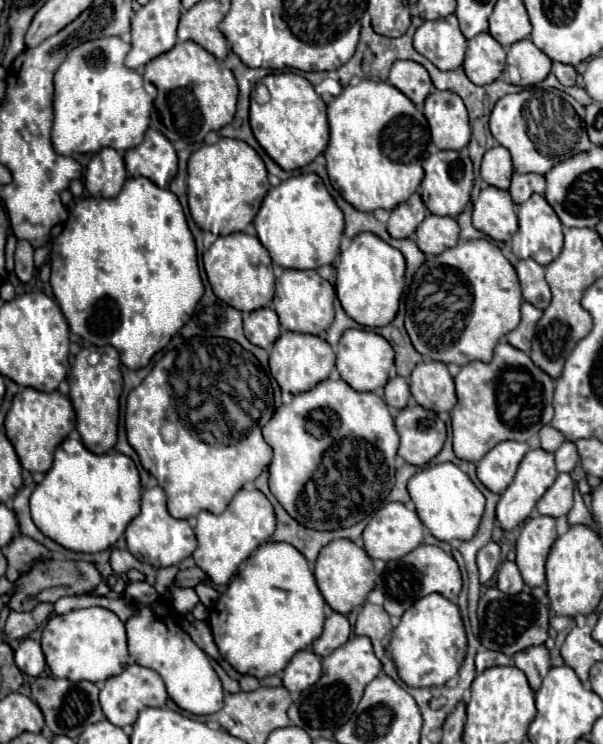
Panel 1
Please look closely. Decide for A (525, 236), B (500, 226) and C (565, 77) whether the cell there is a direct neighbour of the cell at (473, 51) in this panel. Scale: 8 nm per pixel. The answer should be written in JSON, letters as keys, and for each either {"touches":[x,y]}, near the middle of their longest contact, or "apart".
{"A":"apart","B":"apart","C":"apart"}

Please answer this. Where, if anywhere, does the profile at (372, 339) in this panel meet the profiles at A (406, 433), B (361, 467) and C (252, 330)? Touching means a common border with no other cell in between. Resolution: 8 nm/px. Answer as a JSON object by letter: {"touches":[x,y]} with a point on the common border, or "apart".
{"A":"apart","B":{"touches":[355,389]},"C":"apart"}

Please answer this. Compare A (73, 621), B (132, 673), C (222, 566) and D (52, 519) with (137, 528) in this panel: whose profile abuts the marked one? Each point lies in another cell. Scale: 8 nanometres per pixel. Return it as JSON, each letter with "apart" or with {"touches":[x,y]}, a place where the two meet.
{"A":"apart","B":"apart","C":{"touches":[196,541]},"D":{"touches":[129,522]}}

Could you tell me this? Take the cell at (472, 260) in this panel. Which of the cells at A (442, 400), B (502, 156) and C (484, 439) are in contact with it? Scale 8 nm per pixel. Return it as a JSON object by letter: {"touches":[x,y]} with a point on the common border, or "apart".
{"A":{"touches":[437,361]},"B":"apart","C":{"touches":[480,360]}}

